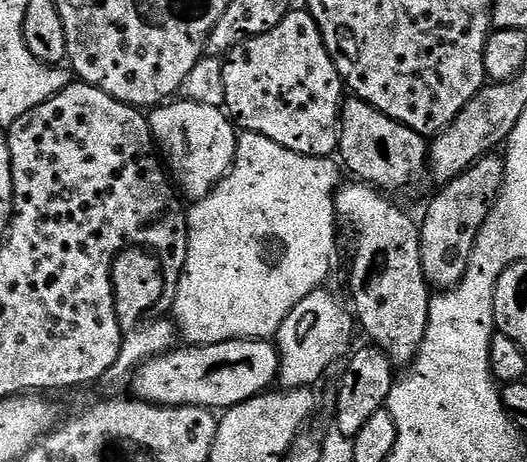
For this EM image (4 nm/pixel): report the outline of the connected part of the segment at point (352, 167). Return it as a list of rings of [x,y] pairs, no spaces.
[[[359,99],[344,102],[340,119],[339,160],[343,168],[353,173],[355,180],[367,183],[381,190],[404,189],[412,185],[420,176],[425,176],[428,164],[429,142],[418,131],[382,115],[370,103]]]

